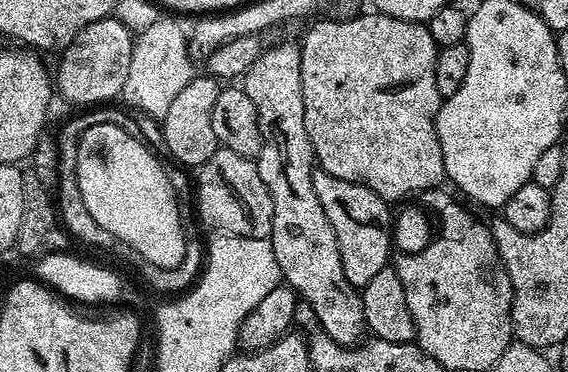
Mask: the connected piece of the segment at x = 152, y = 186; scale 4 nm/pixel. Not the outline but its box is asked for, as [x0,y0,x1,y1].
[76,123,186,269]

